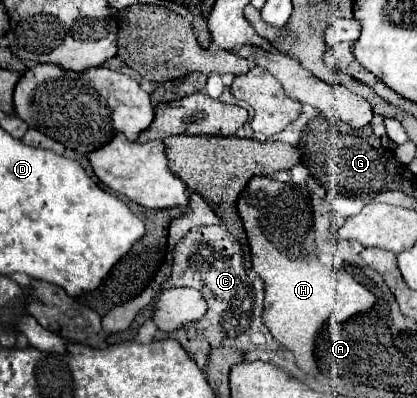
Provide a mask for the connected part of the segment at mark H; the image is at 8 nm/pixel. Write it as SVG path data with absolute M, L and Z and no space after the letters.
M269 176L249 180L237 202L247 240L251 246L253 270L265 280L265 322L273 338L295 354L297 366L317 376L313 356L315 338L329 322L347 322L351 316L369 312L377 298L345 270L323 266L315 254L313 208L309 192L291 182L283 184Z

